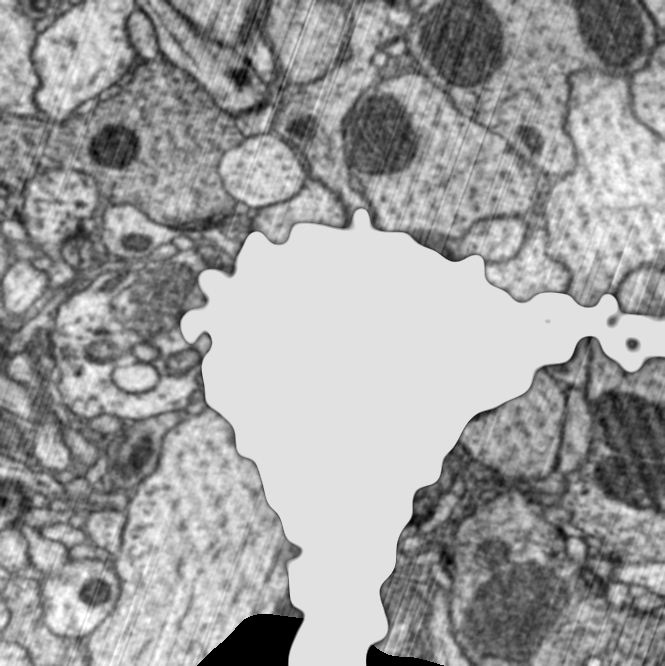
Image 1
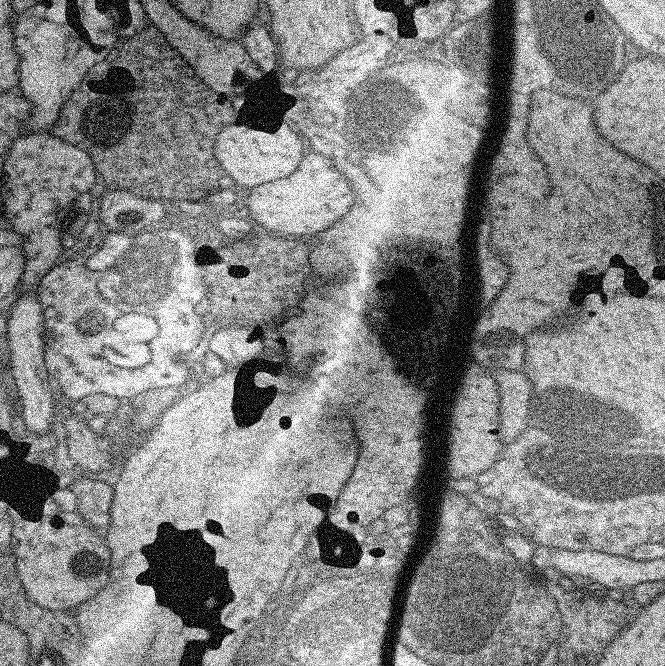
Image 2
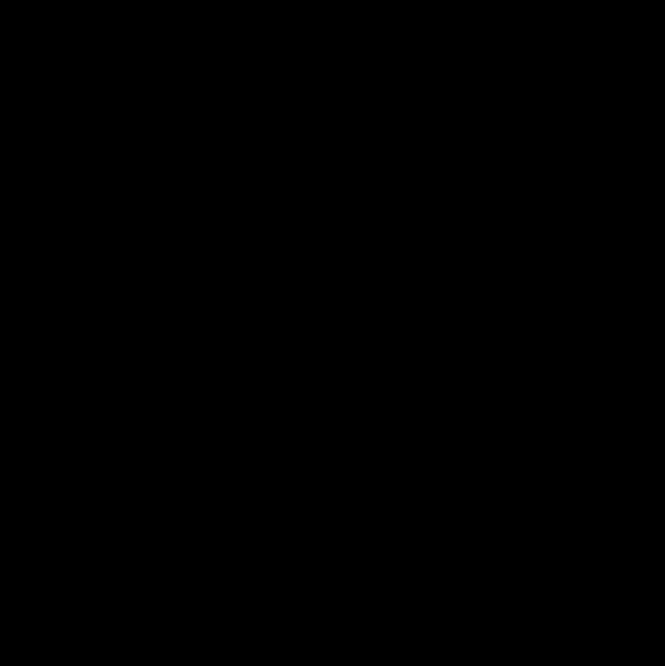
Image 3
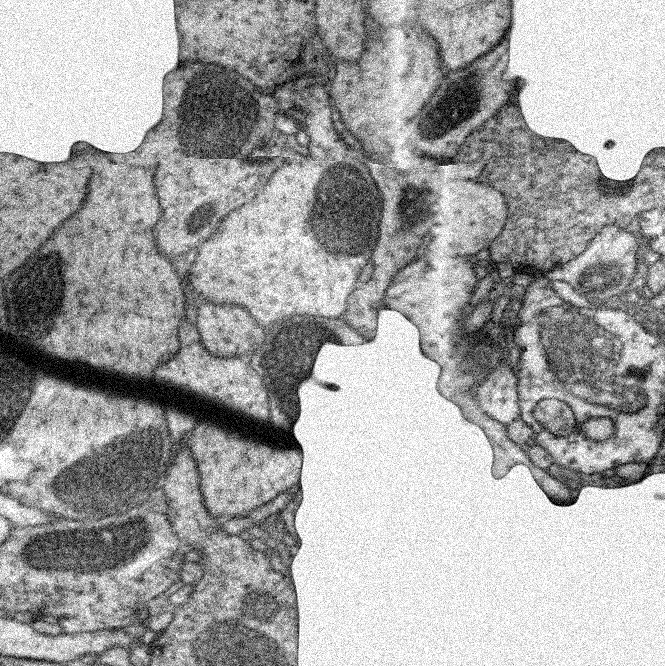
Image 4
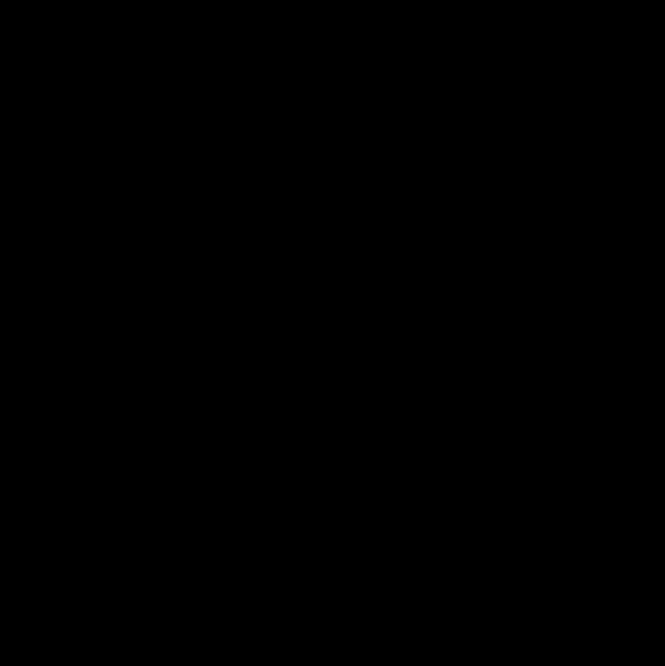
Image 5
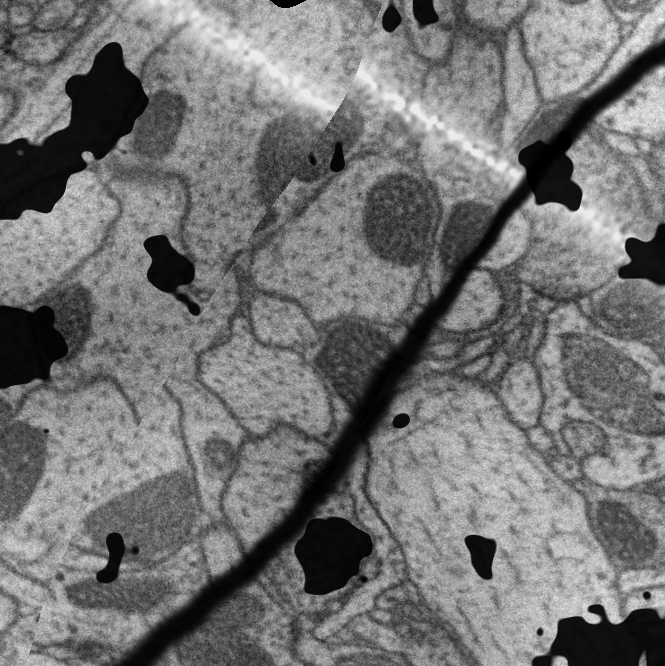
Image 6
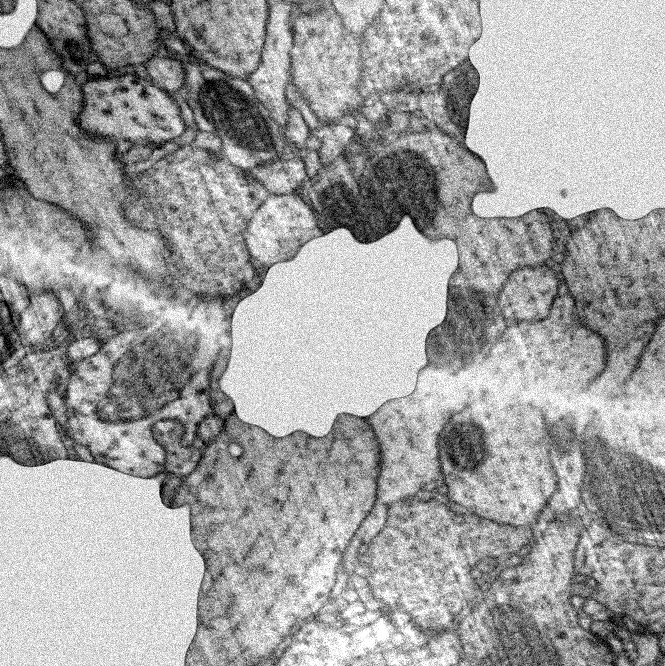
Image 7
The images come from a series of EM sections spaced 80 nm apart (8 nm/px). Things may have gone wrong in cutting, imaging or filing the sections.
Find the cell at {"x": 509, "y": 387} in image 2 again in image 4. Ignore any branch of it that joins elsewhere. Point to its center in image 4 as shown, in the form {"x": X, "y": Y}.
{"x": 231, "y": 664}

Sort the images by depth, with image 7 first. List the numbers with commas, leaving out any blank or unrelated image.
7, 6, 4, 1, 2

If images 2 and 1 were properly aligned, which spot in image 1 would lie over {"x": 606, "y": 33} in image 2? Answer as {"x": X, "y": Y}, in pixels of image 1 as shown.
{"x": 639, "y": 19}

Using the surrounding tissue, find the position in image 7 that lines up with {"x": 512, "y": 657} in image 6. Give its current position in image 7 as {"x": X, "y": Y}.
{"x": 236, "y": 653}

